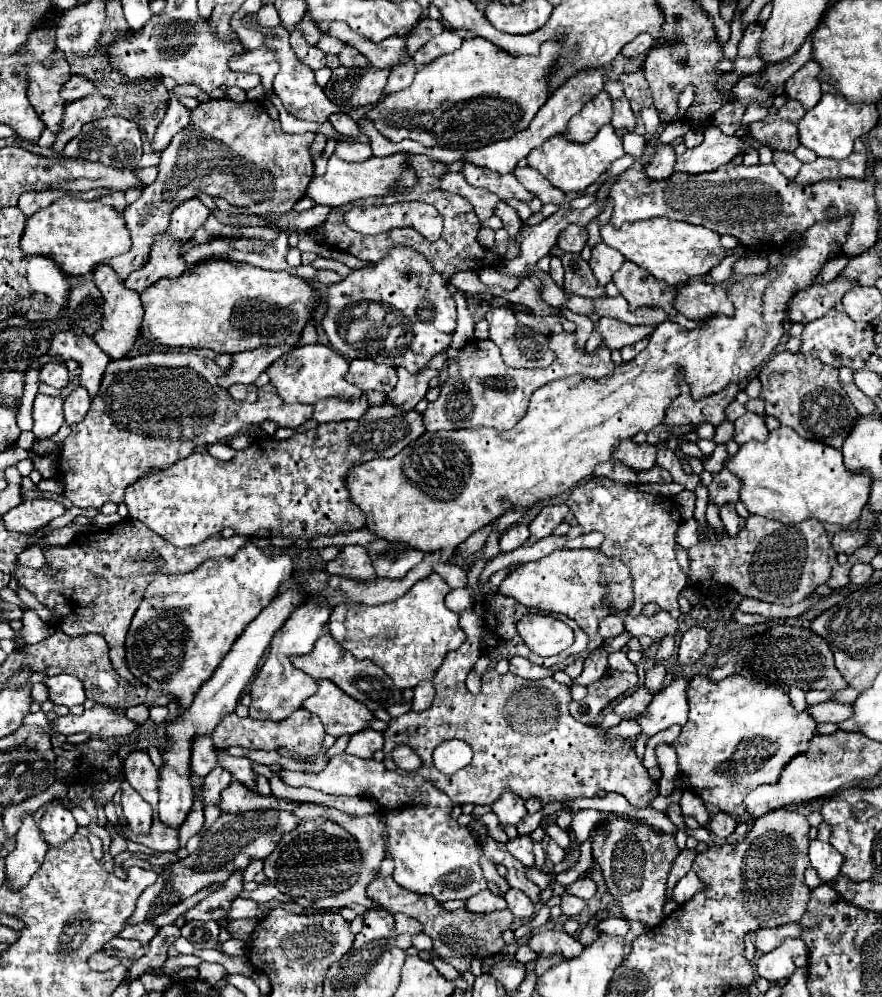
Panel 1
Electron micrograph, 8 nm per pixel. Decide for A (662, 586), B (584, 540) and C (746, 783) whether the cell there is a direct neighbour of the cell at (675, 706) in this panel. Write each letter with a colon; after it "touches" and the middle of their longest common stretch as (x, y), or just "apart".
A: apart
B: apart
C: touches (687, 702)

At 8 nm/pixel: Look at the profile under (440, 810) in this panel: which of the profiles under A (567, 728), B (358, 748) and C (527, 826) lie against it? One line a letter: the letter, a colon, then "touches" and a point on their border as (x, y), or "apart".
A: touches (435, 787)
B: touches (358, 755)
C: apart

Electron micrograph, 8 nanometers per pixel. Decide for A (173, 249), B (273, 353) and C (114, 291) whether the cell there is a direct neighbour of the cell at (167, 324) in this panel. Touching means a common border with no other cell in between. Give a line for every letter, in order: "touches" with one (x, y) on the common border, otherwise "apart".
A: touches (165, 277)
B: touches (265, 345)
C: touches (142, 316)

